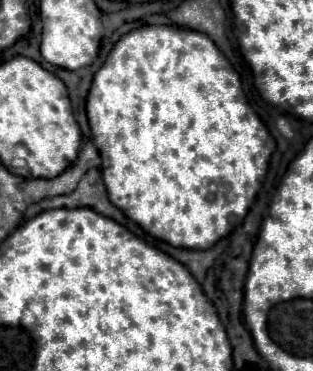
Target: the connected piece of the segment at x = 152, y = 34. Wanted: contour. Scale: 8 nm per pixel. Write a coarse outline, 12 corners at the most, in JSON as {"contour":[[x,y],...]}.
{"contour":[[123,35],[87,93],[113,205],[209,249],[275,139],[209,35]]}

